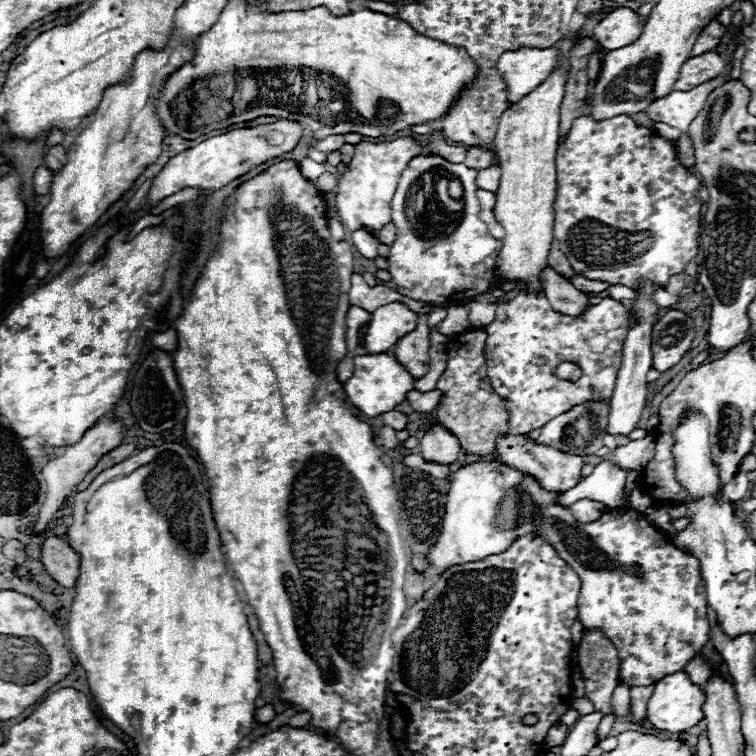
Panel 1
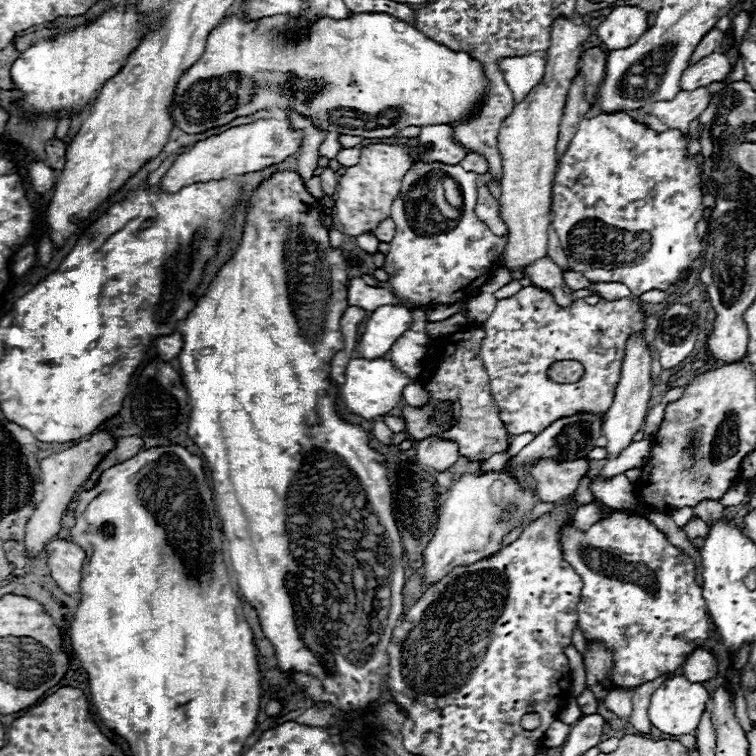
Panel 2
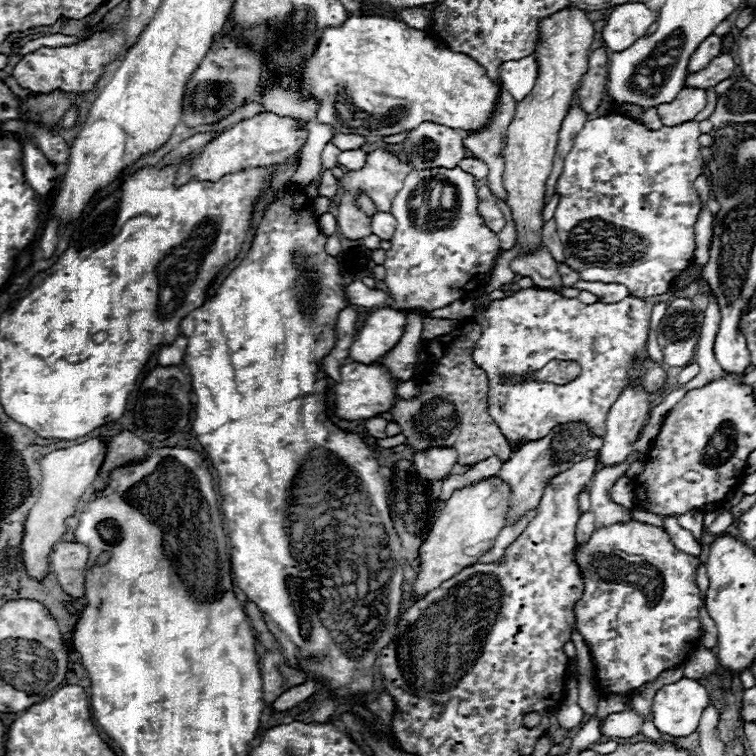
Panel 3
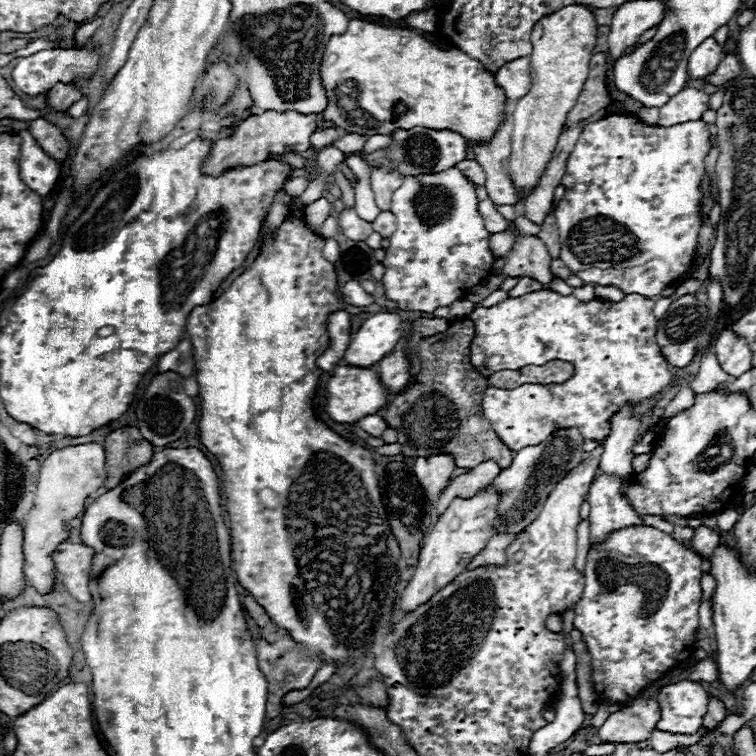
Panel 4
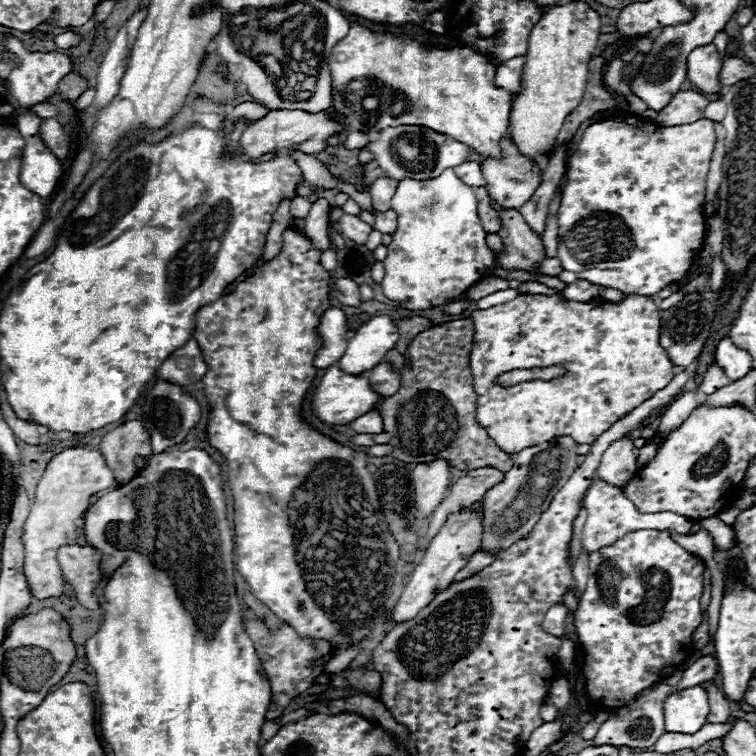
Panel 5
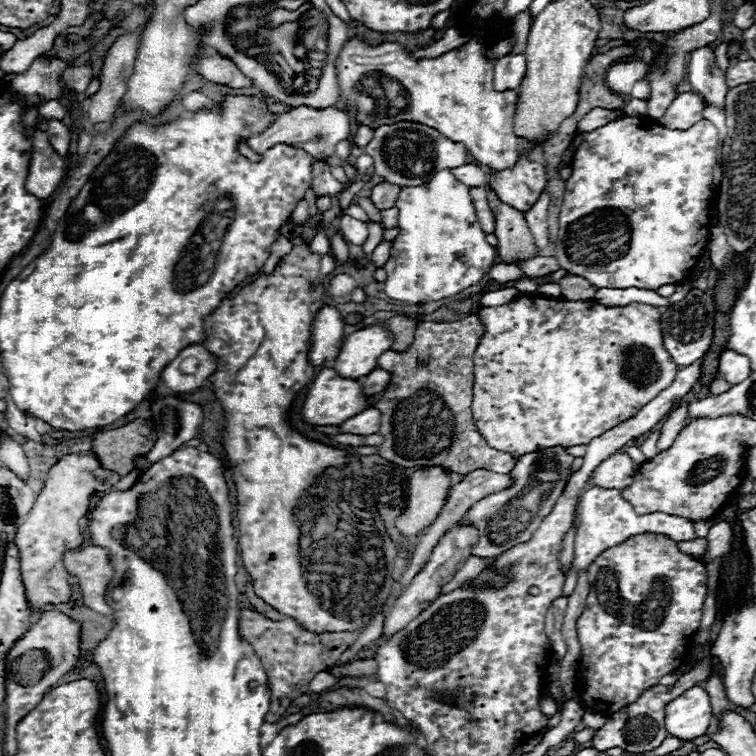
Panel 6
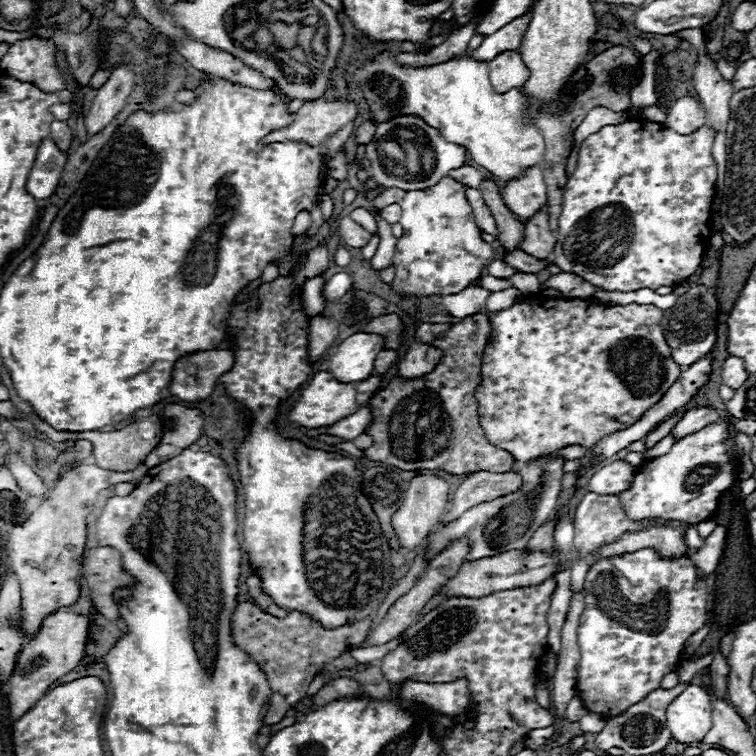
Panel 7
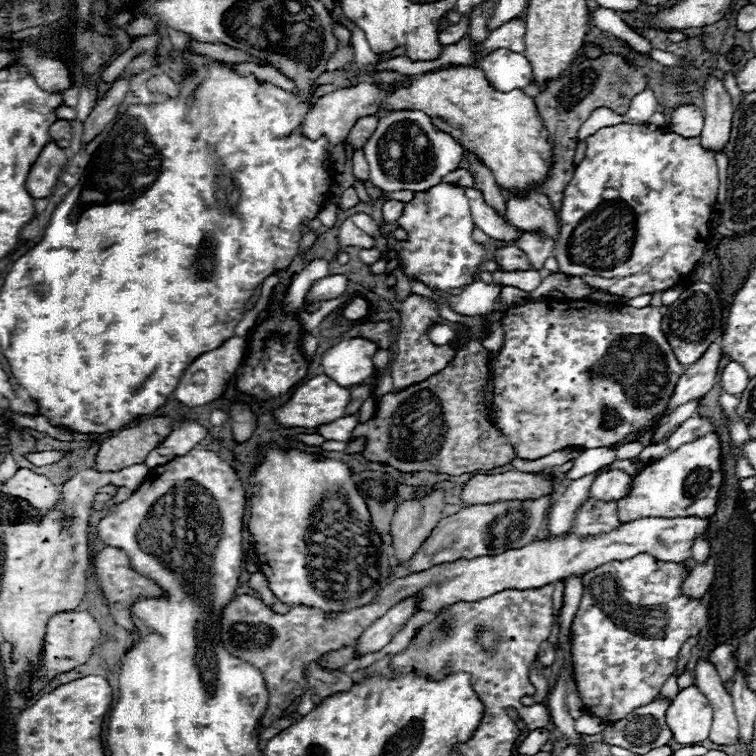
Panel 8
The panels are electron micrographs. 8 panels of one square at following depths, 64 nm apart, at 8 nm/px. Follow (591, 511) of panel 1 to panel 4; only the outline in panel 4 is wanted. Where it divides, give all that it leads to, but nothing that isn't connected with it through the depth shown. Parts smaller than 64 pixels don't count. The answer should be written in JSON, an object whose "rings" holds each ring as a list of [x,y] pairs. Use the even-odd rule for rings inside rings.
{"rings":[[[580,520],[578,524],[578,552],[576,552],[576,568],[580,570],[580,574],[584,574],[584,562],[586,562],[586,554],[590,548],[590,520]]]}

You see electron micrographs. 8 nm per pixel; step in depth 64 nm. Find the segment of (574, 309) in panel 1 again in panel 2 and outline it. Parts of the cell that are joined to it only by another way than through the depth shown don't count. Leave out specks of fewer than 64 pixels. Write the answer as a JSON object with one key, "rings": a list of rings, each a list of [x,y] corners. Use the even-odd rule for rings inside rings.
{"rings":[[[546,256],[538,262],[534,262],[528,270],[526,270],[526,276],[530,276],[532,284],[550,292],[554,302],[560,306],[560,308],[570,308],[576,300],[572,298],[572,288],[566,286],[564,282],[564,274],[562,270]]]}

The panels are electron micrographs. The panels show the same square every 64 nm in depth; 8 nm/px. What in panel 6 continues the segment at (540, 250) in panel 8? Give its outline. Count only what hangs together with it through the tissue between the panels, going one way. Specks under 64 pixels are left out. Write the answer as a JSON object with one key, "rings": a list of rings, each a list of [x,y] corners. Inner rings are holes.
{"rings":[[[548,186],[542,190],[542,194],[538,196],[538,200],[534,202],[534,206],[530,210],[524,212],[524,218],[528,222],[528,228],[536,240],[538,250],[544,250],[548,246],[548,206],[550,206],[550,192]]]}

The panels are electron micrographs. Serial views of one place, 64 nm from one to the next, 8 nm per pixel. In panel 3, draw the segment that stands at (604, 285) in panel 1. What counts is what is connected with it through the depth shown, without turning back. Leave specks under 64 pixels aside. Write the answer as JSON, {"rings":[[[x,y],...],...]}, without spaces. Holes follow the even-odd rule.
{"rings":[[[558,264],[558,272],[560,272],[560,278],[562,278],[564,286],[568,286],[568,288],[572,288],[576,282],[580,282],[580,274],[576,270],[568,268],[566,264]]]}

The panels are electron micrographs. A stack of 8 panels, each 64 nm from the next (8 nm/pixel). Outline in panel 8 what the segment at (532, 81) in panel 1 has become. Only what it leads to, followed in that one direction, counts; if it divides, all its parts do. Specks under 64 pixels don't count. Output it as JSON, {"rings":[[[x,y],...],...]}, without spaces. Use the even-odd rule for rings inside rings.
{"rings":[[[496,50],[480,60],[480,68],[484,70],[488,82],[500,90],[500,92],[510,92],[514,88],[524,88],[532,82],[532,66],[530,62],[510,50]]]}

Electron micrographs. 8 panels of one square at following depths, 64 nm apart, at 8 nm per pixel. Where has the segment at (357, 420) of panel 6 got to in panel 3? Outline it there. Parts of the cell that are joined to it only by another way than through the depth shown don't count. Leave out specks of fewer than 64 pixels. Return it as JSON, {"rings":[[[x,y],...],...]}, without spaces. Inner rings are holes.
{"rings":[[[374,416],[374,418],[370,418],[368,422],[366,422],[366,430],[368,430],[368,434],[370,436],[374,436],[374,438],[388,438],[388,434],[386,434],[386,420],[384,418],[380,418],[380,416]]]}

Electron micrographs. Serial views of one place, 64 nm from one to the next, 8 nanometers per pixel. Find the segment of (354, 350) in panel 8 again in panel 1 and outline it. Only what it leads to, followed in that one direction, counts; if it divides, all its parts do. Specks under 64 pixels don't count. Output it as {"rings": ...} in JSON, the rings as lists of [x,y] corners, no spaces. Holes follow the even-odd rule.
{"rings":[[[390,302],[372,312],[372,320],[366,326],[364,348],[370,354],[382,354],[390,350],[402,336],[410,334],[418,324],[418,314],[404,302]]]}

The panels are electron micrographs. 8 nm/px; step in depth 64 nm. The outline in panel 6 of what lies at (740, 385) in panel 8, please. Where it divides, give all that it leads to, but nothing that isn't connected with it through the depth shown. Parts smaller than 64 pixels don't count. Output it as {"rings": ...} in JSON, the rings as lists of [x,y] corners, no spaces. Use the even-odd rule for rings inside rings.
{"rings":[[[724,348],[720,354],[720,362],[718,362],[718,370],[724,376],[724,380],[728,380],[730,384],[738,384],[742,380],[746,380],[746,376],[750,376],[750,360],[744,354],[738,354],[736,350]]]}

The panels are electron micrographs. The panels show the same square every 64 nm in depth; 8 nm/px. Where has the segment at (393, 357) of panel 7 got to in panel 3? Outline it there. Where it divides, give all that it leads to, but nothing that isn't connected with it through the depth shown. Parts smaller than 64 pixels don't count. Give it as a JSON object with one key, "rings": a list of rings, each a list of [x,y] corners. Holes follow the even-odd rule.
{"rings":[[[472,326],[464,328],[462,334],[458,334],[459,331],[460,329],[455,329],[450,334],[427,342],[425,347],[427,354],[440,360],[436,362],[436,368],[430,372],[430,376],[420,384],[422,394],[414,400],[398,400],[390,410],[390,416],[394,422],[402,426],[406,444],[416,450],[432,446],[452,446],[458,448],[460,464],[476,464],[490,456],[500,456],[506,462],[514,454],[514,450],[506,436],[502,434],[502,430],[498,428],[498,424],[488,414],[488,376],[472,360],[472,350],[482,330],[478,326]],[[453,338],[454,342],[448,348],[447,344]]]}

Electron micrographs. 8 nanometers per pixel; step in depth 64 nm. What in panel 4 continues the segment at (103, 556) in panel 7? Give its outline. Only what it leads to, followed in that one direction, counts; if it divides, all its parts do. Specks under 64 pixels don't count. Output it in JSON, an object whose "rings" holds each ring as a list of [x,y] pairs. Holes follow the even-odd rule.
{"rings":[[[62,542],[58,544],[56,552],[52,554],[52,562],[56,568],[56,574],[60,582],[66,586],[66,590],[78,600],[78,602],[90,602],[90,564],[92,564],[94,550],[86,544],[70,544]]]}

